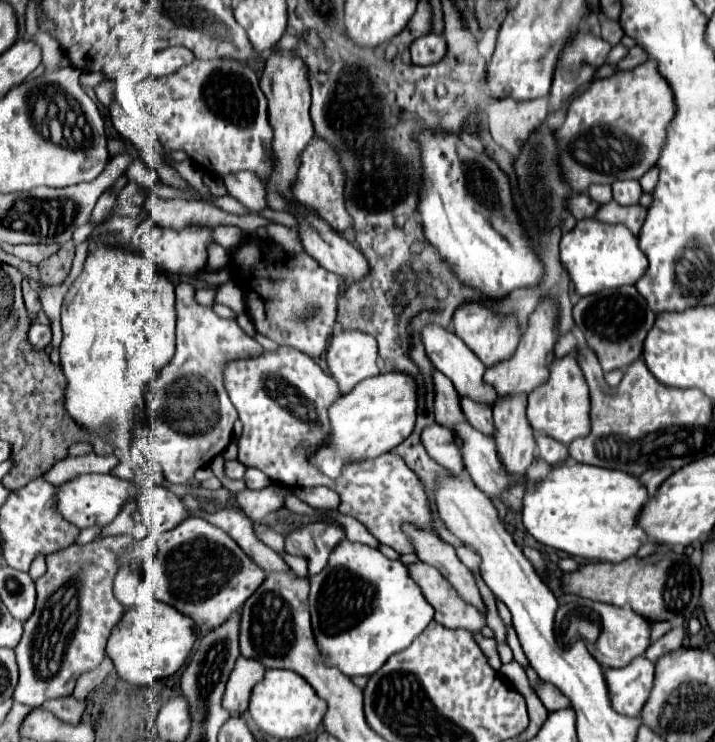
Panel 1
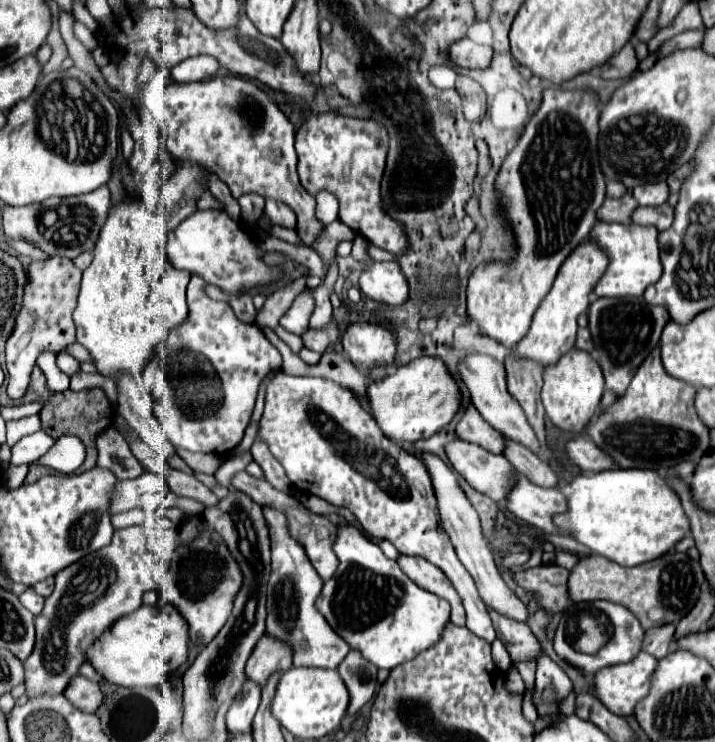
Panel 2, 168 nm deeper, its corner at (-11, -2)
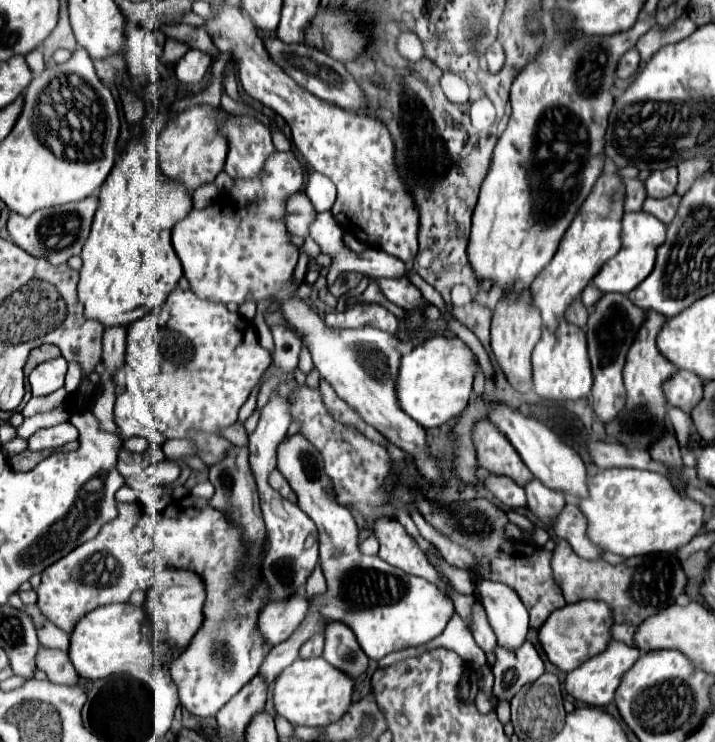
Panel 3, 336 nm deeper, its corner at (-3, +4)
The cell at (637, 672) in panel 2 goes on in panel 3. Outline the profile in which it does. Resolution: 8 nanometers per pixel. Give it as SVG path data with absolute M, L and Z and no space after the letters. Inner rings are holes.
M612 639L602 653L598 653L596 657L584 661L584 665L576 667L572 673L566 675L566 681L564 681L566 691L574 699L580 699L580 701L584 701L588 705L604 707L604 705L608 705L608 703L614 701L614 693L616 693L616 689L620 685L622 675L636 663L638 657L640 657L640 651L636 647L630 647L630 645L622 643L622 641L614 641Z

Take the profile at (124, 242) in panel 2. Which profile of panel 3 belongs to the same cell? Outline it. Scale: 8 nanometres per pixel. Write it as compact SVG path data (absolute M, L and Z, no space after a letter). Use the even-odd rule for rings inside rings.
M144 137L132 139L116 161L108 181L98 191L98 209L94 215L90 237L82 249L82 269L78 283L78 299L84 303L84 315L98 319L104 327L128 325L144 317L154 307L160 307L168 293L182 277L180 261L170 243L172 227L192 211L192 193L180 183L166 177L156 161L154 149Z

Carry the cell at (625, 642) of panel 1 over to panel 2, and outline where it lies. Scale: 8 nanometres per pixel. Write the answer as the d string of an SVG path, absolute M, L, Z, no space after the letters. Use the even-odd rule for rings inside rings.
M594 601L594 609L602 611L608 619L610 619L610 625L614 627L616 635L614 639L610 639L608 645L600 647L600 651L596 655L586 655L586 653L576 653L568 643L564 643L564 653L562 653L562 643L560 643L560 623L556 629L554 637L554 649L556 653L560 655L560 659L568 661L570 665L578 667L578 671L588 671L590 675L598 673L600 669L604 667L612 667L612 665L620 665L620 663L630 663L640 651L642 651L642 641L644 641L644 627L640 625L640 621L636 619L636 615L632 615L632 611L628 611L626 607L622 605L616 605L616 603L610 603L610 601Z

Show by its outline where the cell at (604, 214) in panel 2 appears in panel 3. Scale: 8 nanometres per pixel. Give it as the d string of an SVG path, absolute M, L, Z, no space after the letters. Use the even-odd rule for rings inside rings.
M624 177L624 185L626 185L626 211L640 211L642 203L648 197L644 181Z

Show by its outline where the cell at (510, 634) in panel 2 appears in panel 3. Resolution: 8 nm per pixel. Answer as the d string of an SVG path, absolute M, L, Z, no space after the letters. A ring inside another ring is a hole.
M526 641L518 653L508 653L496 647L496 665L492 667L492 673L496 677L494 695L510 703L524 685L530 685L544 673L544 663L538 651Z

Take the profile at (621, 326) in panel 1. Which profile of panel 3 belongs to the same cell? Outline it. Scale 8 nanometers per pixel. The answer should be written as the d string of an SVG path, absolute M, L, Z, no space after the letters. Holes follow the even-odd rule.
M620 293L604 295L596 303L594 313L588 317L586 335L588 335L588 355L592 361L592 373L594 373L594 387L592 387L594 413L596 413L596 419L602 421L604 425L610 423L624 409L626 389L622 381L622 369L624 369L626 353L642 323L644 323L644 311L636 307L626 295L620 295Z

